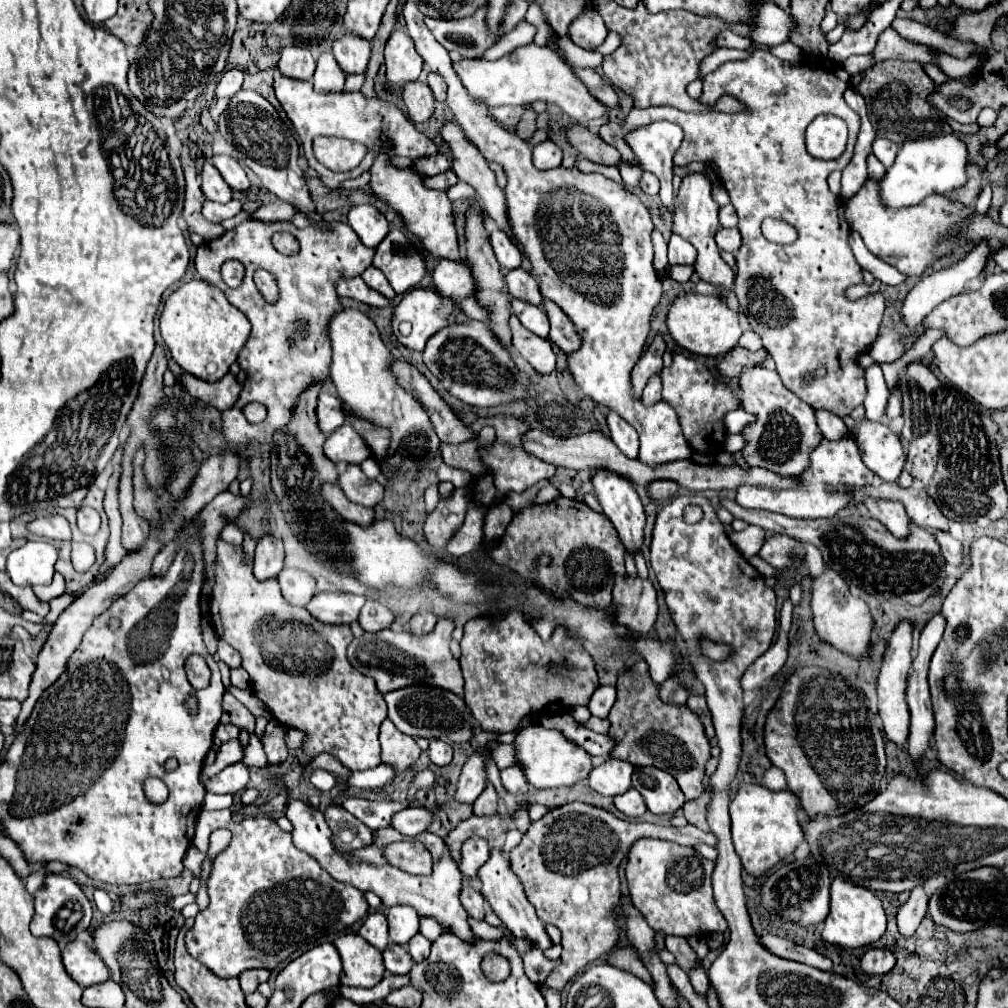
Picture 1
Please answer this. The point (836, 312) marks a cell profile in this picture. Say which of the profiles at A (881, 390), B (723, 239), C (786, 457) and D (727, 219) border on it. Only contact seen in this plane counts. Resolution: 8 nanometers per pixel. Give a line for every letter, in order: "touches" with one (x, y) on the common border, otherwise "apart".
A: touches (866, 386)
B: touches (740, 239)
C: touches (793, 392)
D: touches (736, 213)

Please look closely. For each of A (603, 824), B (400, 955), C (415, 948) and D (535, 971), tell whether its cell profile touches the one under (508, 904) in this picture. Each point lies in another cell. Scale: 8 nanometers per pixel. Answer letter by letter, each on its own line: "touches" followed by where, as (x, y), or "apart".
A: touches (523, 891)
B: apart
C: apart
D: touches (531, 942)

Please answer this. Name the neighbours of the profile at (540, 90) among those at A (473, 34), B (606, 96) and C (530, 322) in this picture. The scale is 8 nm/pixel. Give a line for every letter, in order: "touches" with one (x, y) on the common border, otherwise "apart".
A: touches (472, 58)
B: touches (587, 88)
C: apart

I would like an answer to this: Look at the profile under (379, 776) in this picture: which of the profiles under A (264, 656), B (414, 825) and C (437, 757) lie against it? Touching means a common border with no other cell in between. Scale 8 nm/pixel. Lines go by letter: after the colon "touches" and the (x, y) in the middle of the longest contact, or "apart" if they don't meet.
A: touches (367, 769)
B: apart
C: apart

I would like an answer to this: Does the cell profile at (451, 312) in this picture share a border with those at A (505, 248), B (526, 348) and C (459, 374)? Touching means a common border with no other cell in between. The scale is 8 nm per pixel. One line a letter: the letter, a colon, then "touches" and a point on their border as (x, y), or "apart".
A: apart
B: apart
C: touches (437, 331)

